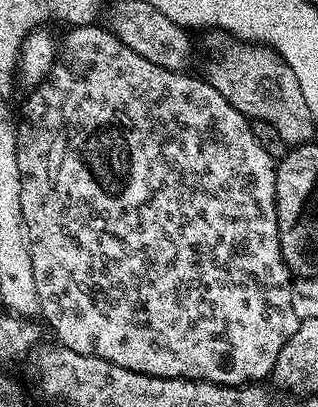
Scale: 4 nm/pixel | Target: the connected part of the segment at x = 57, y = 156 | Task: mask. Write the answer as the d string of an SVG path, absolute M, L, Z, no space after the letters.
M92 24L92 25L90 25L90 26L72 26L72 27L70 27L70 29L68 29L68 30L67 30L67 31L66 31L66 32L67 32L67 33L68 33L68 34L67 34L67 39L65 39L65 40L64 40L64 42L63 42L63 39L62 39L62 42L61 42L61 49L60 49L60 50L59 50L59 51L58 51L58 54L57 54L57 61L56 61L56 64L55 64L55 67L54 67L54 68L53 68L53 69L52 69L52 70L50 70L50 72L49 72L49 73L47 73L47 77L46 77L46 78L44 78L44 79L43 79L43 81L42 81L42 82L40 82L40 83L39 83L39 85L38 85L38 86L36 86L36 87L34 87L34 89L32 89L32 90L31 90L31 91L30 91L30 93L28 93L28 94L31 94L31 95L29 95L29 96L28 96L28 98L27 98L27 99L25 99L25 100L24 100L24 102L23 102L23 114L22 114L22 110L21 110L21 113L20 113L20 114L19 114L19 115L18 115L18 118L17 118L17 125L18 125L18 128L19 128L19 131L18 131L18 132L17 132L17 164L18 164L18 165L19 165L19 166L20 166L20 167L21 167L21 212L22 212L22 213L23 213L23 223L25 223L25 224L26 224L26 226L27 226L27 236L28 236L28 238L30 238L30 239L31 239L31 255L32 255L32 256L33 256L33 276L34 276L34 277L35 277L35 279L37 279L37 300L38 300L38 301L39 301L39 314L40 314L40 315L41 315L41 318L42 318L42 321L43 321L43 322L44 322L44 323L46 323L46 322L45 322L45 321L47 321L47 322L48 322L48 324L49 324L49 325L51 325L51 330L52 330L52 332L53 332L53 333L55 333L55 338L54 338L54 341L55 341L55 342L56 342L56 343L58 343L58 345L60 345L60 346L64 346L64 347L65 347L65 348L69 348L69 349L70 349L70 350L72 350L72 351L73 351L73 352L81 352L81 353L82 353L82 354L83 354L83 355L85 355L85 357L87 357L87 358L100 358L100 359L101 359L101 360L109 360L109 364L117 364L117 365L118 365L118 366L120 366L120 367L121 367L121 368L129 368L129 369L130 369L130 370L132 370L132 371L133 371L133 372L141 372L141 373L142 373L142 374L148 374L148 375L149 375L149 376L157 376L157 377L158 377L158 378L200 378L200 380L201 380L201 381L202 381L202 382L216 382L216 383L217 383L217 384L221 384L221 385L222 385L222 386L241 386L241 385L244 385L244 384L255 384L255 383L258 383L258 382L259 382L259 381L260 381L260 380L263 380L263 378L264 378L264 379L266 379L266 378L267 378L267 377L268 377L268 375L270 375L270 373L271 373L271 370L272 370L272 369L273 369L273 367L274 367L274 366L275 366L275 365L276 365L276 364L277 364L277 356L278 356L278 355L279 355L279 353L280 353L280 352L281 352L281 348L285 348L285 340L289 340L289 336L293 336L293 332L297 332L297 328L298 328L298 327L299 327L299 324L300 324L300 321L301 321L301 316L300 316L300 315L299 315L299 314L298 314L298 312L296 312L296 310L295 310L295 303L296 303L296 301L297 301L297 294L296 294L296 291L295 291L295 290L294 290L294 289L293 289L293 275L292 275L292 272L291 272L291 270L290 270L290 269L289 269L289 267L288 267L288 266L287 266L287 265L286 265L286 264L285 264L285 260L284 260L284 259L283 259L283 257L282 257L282 256L281 256L281 244L280 244L280 243L279 243L279 229L278 229L278 228L277 228L277 208L276 208L276 207L275 207L275 193L276 193L276 192L277 192L277 184L276 184L276 183L275 183L275 167L276 167L276 165L277 165L277 162L276 162L276 159L273 159L273 158L271 158L271 157L270 157L270 156L269 156L269 152L265 152L265 148L261 148L261 144L257 144L257 136L253 136L253 132L252 132L252 131L251 131L251 122L250 122L250 121L249 121L249 120L248 120L248 119L247 119L247 118L246 118L246 117L245 117L245 115L244 115L244 114L242 114L242 113L241 113L241 112L237 112L237 108L233 108L233 104L229 104L229 100L225 100L225 96L221 96L221 92L217 92L217 88L213 88L213 87L212 87L212 86L210 86L210 85L209 85L209 83L207 83L207 82L206 82L206 80L204 80L204 79L203 79L203 78L202 78L202 77L199 77L199 78L194 78L194 76L193 76L193 75L191 75L191 72L180 72L180 71L178 71L178 70L166 70L166 69L165 69L165 68L157 68L157 64L149 64L149 60L145 60L145 56L137 56L137 52L133 52L133 48L125 48L125 47L124 47L124 46L123 46L123 45L122 45L122 44L121 44L121 40L120 40L120 39L119 39L119 38L118 38L118 37L117 37L117 36L116 36L116 34L113 34L113 33L111 33L111 31L110 31L110 29L107 29L107 28L104 28L104 27L103 27L103 30L102 30L102 28L101 28L101 27L99 27L99 24Z

